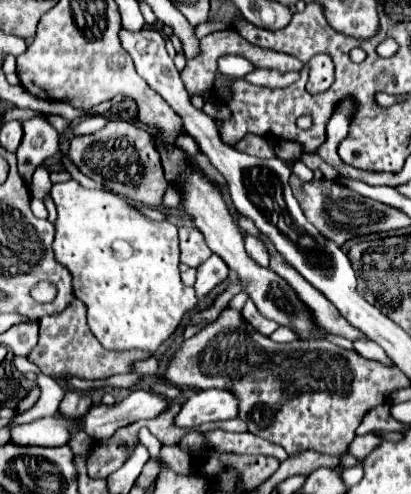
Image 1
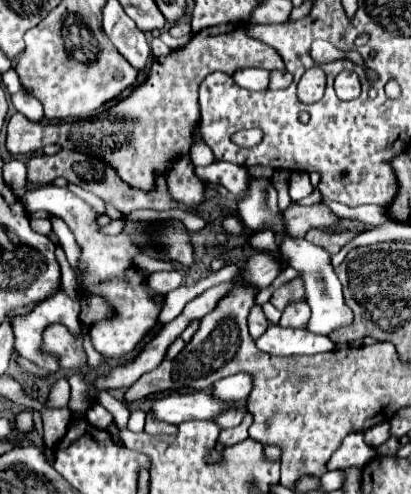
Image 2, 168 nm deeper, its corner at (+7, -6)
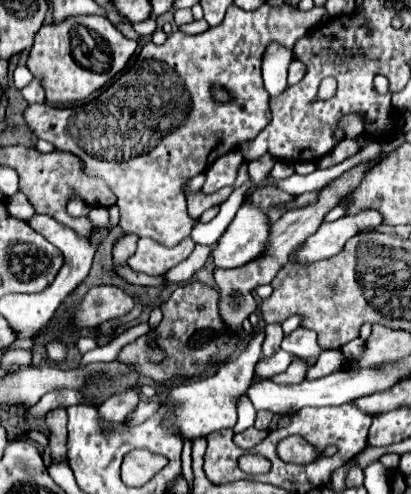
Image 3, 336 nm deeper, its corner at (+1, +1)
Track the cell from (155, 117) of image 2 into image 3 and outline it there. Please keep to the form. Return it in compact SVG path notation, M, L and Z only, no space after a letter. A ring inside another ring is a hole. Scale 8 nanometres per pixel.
M263 4L261 8L251 12L239 6L231 6L225 14L225 20L217 26L207 28L203 34L189 36L175 32L161 46L147 42L141 48L137 62L91 102L73 108L31 104L23 112L23 118L27 128L37 138L51 142L57 150L65 150L83 158L85 172L89 176L101 176L111 186L117 196L117 206L121 210L119 226L127 234L135 234L139 238L147 236L159 240L159 244L167 248L173 248L175 244L179 244L179 240L189 238L193 226L199 224L199 220L191 218L187 212L187 202L181 192L183 182L197 176L199 172L205 172L219 156L237 150L241 142L255 138L259 130L263 130L271 120L269 94L265 92L261 80L261 62L267 46L275 42L289 50L293 48L299 36L317 28L317 24L325 24L327 20L327 10L319 6L307 12L293 10L287 6L271 8L269 4ZM213 84L227 88L233 100L227 104L215 102L209 92ZM145 120L147 128L153 124L151 128L159 128L167 134L145 138Z

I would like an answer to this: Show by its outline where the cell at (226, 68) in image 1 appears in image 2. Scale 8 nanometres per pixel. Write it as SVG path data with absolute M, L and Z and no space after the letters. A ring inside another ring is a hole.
M245 69L245 71L237 71L237 75L233 75L235 83L251 89L251 91L265 91L269 87L269 71L267 69Z

